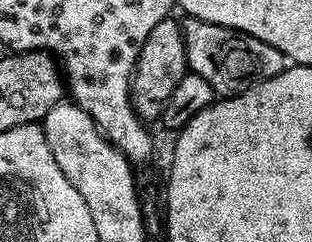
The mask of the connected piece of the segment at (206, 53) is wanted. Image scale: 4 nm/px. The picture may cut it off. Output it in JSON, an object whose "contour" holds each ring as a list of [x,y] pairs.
{"contour":[[[185,16],[182,21],[182,35],[186,43],[186,59],[191,72],[202,75],[210,87],[221,98],[237,97],[242,91],[259,81],[270,79],[286,68],[286,59],[278,47],[262,43],[252,33],[240,33],[225,25],[215,25],[197,17]]]}

